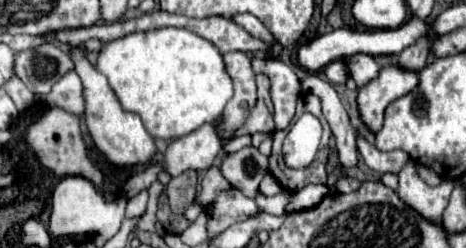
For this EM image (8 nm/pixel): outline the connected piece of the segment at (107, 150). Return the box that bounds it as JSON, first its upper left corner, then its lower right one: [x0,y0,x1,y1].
[72,47,156,167]

